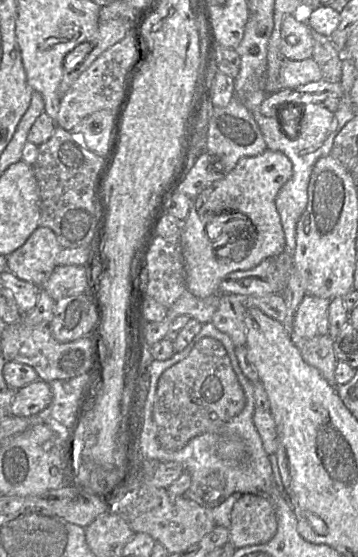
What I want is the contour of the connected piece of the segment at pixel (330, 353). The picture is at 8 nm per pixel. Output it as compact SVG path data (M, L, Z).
M292 331L291 338L299 349L302 358L310 366L316 368L326 381L337 388L335 370L338 360L334 352L334 338L329 334L313 338L301 337Z

